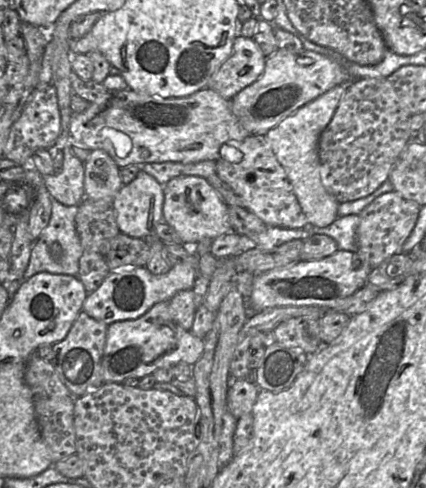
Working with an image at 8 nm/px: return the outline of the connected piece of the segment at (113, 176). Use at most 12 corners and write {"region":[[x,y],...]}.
{"region":[[104,150],[85,162],[85,198],[111,202],[123,186]]}

